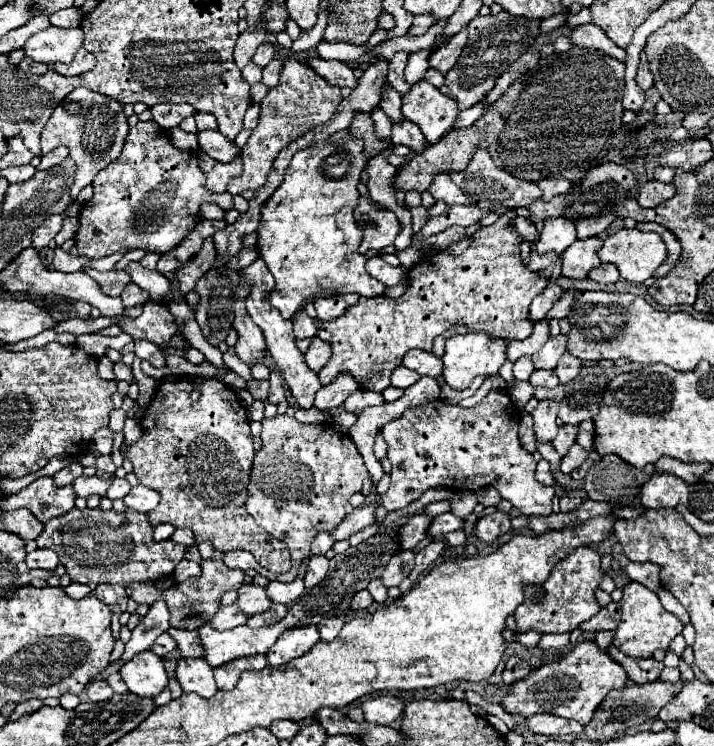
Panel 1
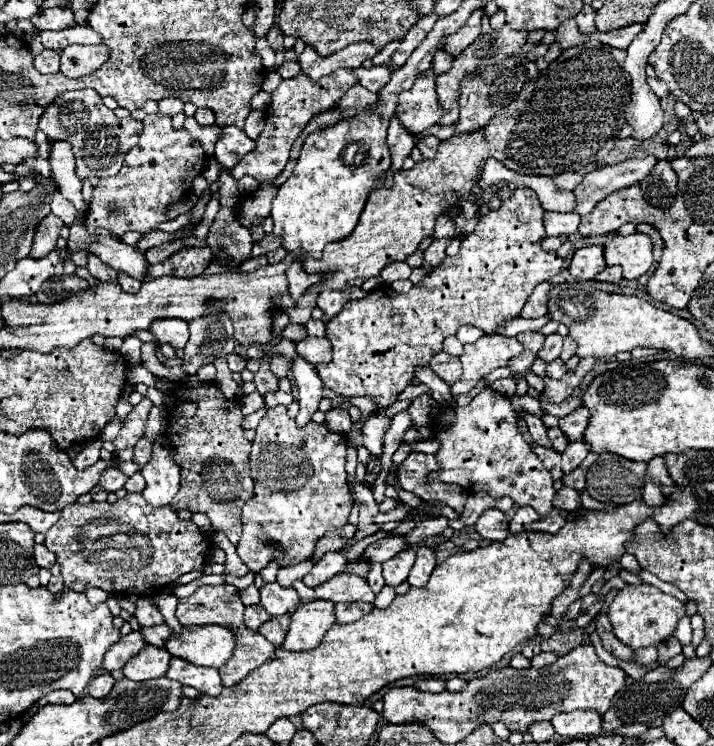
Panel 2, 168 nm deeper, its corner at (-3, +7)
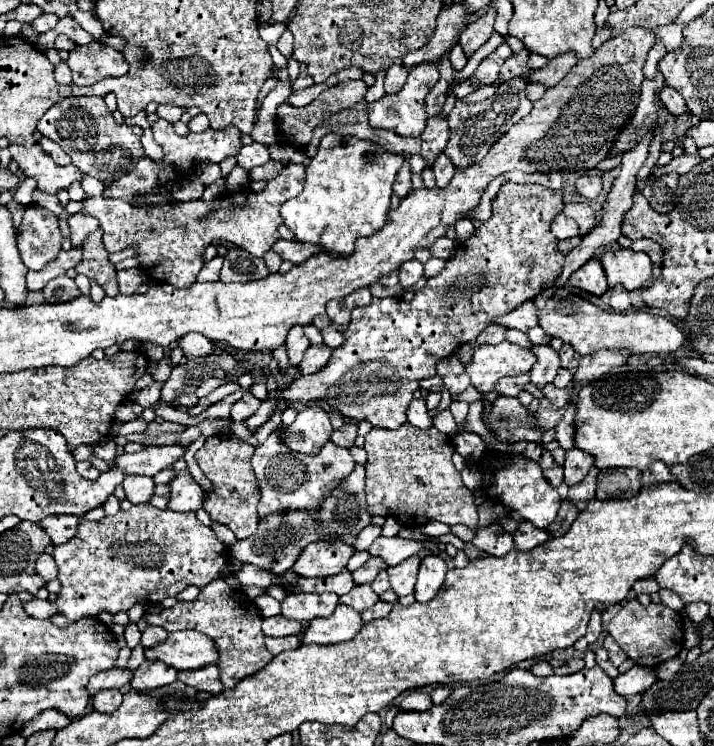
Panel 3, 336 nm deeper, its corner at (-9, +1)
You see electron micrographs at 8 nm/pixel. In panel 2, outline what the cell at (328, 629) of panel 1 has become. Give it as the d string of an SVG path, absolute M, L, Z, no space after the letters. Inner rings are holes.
M351 602L351 604L337 604L335 606L335 616L337 616L337 622L345 624L345 622L355 622L359 620L361 616L365 614L371 614L373 612L373 604L367 604L367 602Z

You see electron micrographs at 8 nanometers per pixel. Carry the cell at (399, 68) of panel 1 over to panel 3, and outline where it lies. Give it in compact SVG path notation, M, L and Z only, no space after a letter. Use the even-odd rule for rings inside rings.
M453 4L453 6L441 6L441 14L437 16L437 28L435 32L429 36L429 42L419 48L409 52L403 58L403 64L407 68L413 68L421 62L437 62L441 58L441 54L457 40L459 30L465 24L469 10L463 8L463 4Z

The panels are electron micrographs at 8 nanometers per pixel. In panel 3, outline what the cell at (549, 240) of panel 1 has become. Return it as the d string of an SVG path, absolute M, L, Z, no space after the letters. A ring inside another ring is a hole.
M559 214L553 224L551 224L551 232L559 238L559 240L565 240L565 238L573 238L573 236L579 236L579 230L577 230L577 222L573 218L567 218L563 214Z

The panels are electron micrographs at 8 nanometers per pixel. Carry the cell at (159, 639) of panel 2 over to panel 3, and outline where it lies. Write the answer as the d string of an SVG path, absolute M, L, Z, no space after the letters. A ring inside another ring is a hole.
M147 626L145 632L143 632L143 636L141 636L141 644L143 644L145 648L153 648L153 646L161 644L167 634L169 634L169 632L167 632L165 628L161 628L161 626Z

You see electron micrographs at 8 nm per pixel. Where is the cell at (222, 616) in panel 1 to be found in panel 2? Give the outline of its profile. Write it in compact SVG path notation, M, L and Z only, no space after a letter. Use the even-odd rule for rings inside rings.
M257 604L257 606L247 606L245 608L245 624L247 624L247 628L257 630L267 620L271 620L271 616L269 616L269 612L263 606Z

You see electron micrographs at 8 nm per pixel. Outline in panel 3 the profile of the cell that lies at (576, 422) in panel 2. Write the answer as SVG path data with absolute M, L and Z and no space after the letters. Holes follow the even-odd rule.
M569 404L567 410L565 410L565 416L563 420L555 426L555 432L557 432L557 442L569 450L575 446L575 416L577 416L577 406L575 404Z

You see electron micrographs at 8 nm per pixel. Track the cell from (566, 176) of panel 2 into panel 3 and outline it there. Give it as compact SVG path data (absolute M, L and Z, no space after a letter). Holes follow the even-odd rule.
M584 174L575 182L575 188L578 192L581 192L587 200L595 198L599 192L601 192L601 178L599 176L590 176Z

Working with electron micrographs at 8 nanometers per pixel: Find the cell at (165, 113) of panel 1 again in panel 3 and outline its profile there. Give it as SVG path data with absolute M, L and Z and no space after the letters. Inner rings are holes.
M163 104L163 106L159 106L159 108L157 108L157 116L159 116L159 118L169 120L171 124L179 122L183 114L185 114L185 110L183 110L183 108L179 108L179 106L169 106L169 104Z

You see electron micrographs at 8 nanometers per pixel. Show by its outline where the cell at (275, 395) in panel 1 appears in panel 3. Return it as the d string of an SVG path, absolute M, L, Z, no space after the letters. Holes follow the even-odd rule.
M295 326L295 328L289 332L285 346L287 346L289 364L291 364L291 366L299 366L299 362L301 362L301 358L303 358L303 352L311 346L311 342L309 342L309 338L303 334L303 330L301 330L299 326Z

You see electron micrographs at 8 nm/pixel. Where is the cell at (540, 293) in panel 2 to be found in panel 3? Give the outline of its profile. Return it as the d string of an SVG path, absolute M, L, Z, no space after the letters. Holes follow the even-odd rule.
M533 300L521 304L517 310L513 310L511 314L507 314L505 318L497 318L493 320L497 324L503 324L507 328L517 328L521 332L529 332L531 328L539 326L539 318L537 318L537 306Z

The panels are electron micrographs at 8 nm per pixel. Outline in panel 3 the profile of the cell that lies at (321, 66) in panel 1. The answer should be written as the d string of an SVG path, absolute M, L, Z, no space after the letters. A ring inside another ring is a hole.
M403 64L391 66L391 70L387 72L387 80L385 80L385 94L397 94L401 90L401 86L407 80L407 68Z

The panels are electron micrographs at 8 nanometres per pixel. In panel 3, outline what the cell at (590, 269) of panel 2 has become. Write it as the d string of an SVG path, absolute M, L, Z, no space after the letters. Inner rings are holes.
M591 258L589 262L585 262L585 266L581 266L581 270L575 270L571 274L569 282L573 286L577 286L585 292L597 294L597 296L601 296L609 288L607 278L605 278L605 270L597 258Z

